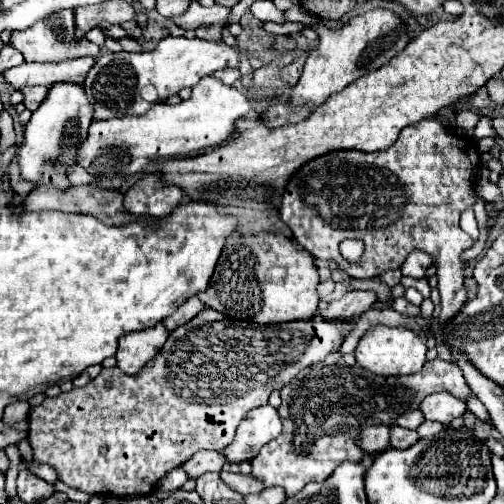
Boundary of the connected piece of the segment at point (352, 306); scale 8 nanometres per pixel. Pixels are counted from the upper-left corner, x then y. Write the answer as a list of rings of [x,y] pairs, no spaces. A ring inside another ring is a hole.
[[[349,291],[345,293],[341,299],[331,301],[329,309],[323,313],[325,319],[349,319],[355,315],[365,313],[367,309],[373,307],[373,303],[377,301],[375,291]]]

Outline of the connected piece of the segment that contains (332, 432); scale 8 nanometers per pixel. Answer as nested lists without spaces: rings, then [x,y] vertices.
[[[433,359],[423,365],[419,373],[381,377],[359,365],[327,365],[309,369],[305,377],[295,377],[281,389],[279,417],[283,431],[277,439],[267,443],[251,461],[253,477],[261,479],[265,487],[283,487],[287,497],[297,495],[311,481],[325,481],[343,461],[359,463],[365,453],[357,447],[359,431],[369,425],[393,425],[393,421],[437,391],[447,391],[461,401],[471,397],[457,363]]]

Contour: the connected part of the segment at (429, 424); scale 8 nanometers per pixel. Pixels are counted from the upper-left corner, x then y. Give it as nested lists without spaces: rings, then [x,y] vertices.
[[[424,421],[417,429],[419,438],[436,437],[442,431],[444,425],[435,421]]]

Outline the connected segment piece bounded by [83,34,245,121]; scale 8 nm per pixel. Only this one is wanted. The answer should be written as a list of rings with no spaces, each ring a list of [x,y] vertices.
[[[167,35],[153,51],[145,51],[145,53],[107,53],[103,57],[97,59],[97,65],[89,71],[83,87],[85,93],[95,109],[93,119],[95,121],[105,121],[105,119],[113,119],[113,117],[125,117],[125,115],[143,115],[147,113],[155,103],[163,103],[165,99],[169,99],[171,95],[179,93],[183,87],[193,87],[199,83],[201,77],[215,73],[217,69],[225,69],[225,67],[237,67],[239,65],[239,57],[245,55],[241,49],[231,49],[227,43],[215,43],[193,37],[174,37]]]

